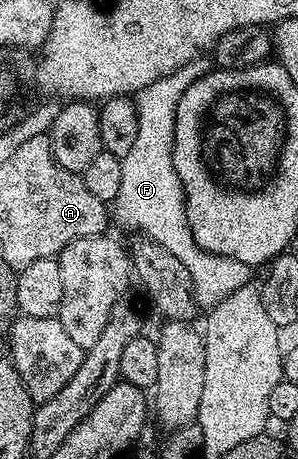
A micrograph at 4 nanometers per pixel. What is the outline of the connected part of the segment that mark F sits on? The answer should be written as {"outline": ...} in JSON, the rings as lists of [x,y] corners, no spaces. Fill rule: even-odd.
{"outline":[[[202,58],[200,60],[192,60],[187,62],[187,66],[183,66],[179,70],[175,70],[175,74],[167,74],[167,78],[159,78],[159,82],[151,82],[151,86],[143,86],[143,90],[139,90],[135,94],[135,103],[137,113],[139,114],[139,134],[135,137],[135,143],[131,145],[131,151],[126,156],[121,157],[121,165],[123,166],[123,179],[119,186],[119,194],[115,201],[115,220],[118,225],[123,222],[123,210],[125,210],[125,220],[133,220],[133,222],[141,222],[141,226],[151,226],[157,224],[159,226],[177,226],[177,252],[179,258],[183,258],[183,266],[187,266],[187,270],[193,279],[193,290],[197,294],[198,305],[202,309],[208,310],[214,308],[219,302],[223,302],[223,298],[227,298],[231,294],[235,294],[235,290],[239,290],[244,284],[250,283],[254,279],[254,265],[244,264],[243,262],[235,262],[226,256],[216,256],[213,252],[204,252],[195,242],[195,238],[191,234],[191,226],[187,222],[187,214],[185,213],[185,195],[181,189],[179,182],[179,174],[175,174],[175,166],[173,165],[173,139],[175,138],[175,112],[179,98],[183,98],[183,90],[187,90],[187,86],[191,86],[191,82],[195,82],[199,77],[204,76],[206,72],[214,71],[215,65],[212,59]],[[179,244],[185,244],[187,252],[181,252]]]}

